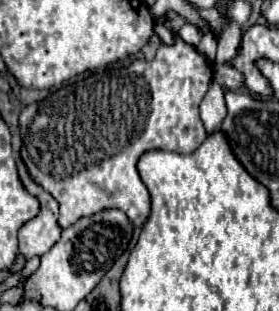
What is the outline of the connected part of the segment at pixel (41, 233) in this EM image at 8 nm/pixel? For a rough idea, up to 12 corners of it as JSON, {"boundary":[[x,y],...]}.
{"boundary":[[25,165],[19,175],[41,203],[35,219],[19,229],[19,255],[45,255],[61,237],[59,205],[33,185]]}

